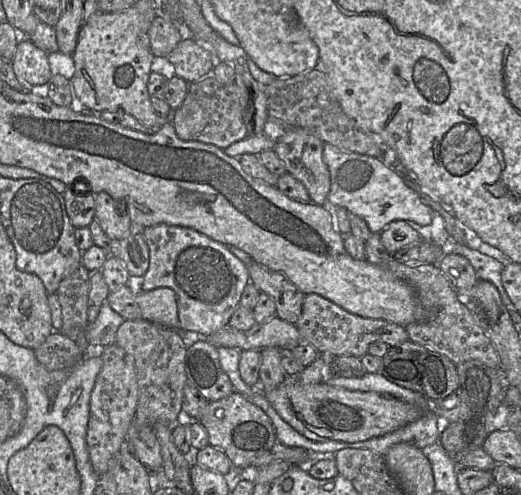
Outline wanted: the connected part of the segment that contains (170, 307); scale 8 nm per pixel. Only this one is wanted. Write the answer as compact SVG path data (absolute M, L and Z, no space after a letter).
M158 288L148 292L137 292L136 302L141 319L167 328L179 329L176 294L169 288Z

